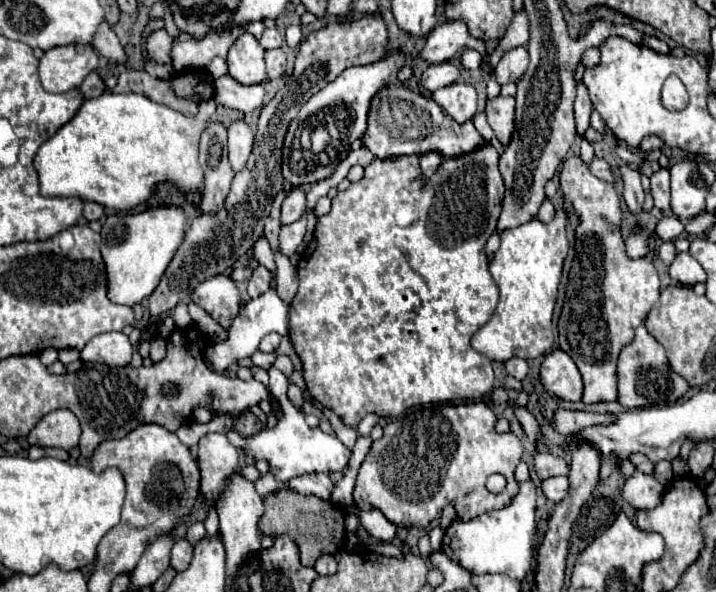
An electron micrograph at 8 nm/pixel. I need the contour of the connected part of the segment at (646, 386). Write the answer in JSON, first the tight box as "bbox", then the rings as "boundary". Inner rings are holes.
{"bbox":[617,326,689,408],"boundary":[[[639,326],[635,332],[635,340],[623,348],[617,364],[617,378],[619,378],[619,404],[623,408],[645,408],[661,404],[673,404],[685,396],[689,384],[671,370],[669,360],[665,356],[665,348],[645,330]]]}

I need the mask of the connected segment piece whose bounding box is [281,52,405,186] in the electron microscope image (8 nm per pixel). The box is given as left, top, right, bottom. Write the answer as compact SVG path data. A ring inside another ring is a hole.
M401 52L393 54L393 56L385 56L381 58L379 62L375 64L369 64L369 66L353 66L353 68L347 68L335 82L327 84L323 90L319 90L317 94L313 94L301 108L299 116L289 124L289 130L285 134L285 142L283 142L283 178L285 182L289 182L291 186L307 186L307 184L315 184L319 180L325 180L329 178L335 168L339 166L339 162L343 162L351 150L351 144L357 142L365 128L367 128L367 110L369 110L369 102L371 98L375 96L375 92L385 84L385 80L389 78L389 74L399 66L403 64L405 56ZM305 130L309 132L311 136L311 152L307 152L305 148Z

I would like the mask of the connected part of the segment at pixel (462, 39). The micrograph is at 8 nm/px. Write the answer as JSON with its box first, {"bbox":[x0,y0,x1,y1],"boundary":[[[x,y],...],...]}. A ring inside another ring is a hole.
{"bbox":[421,20,485,64],"boundary":[[[451,20],[451,22],[439,24],[429,34],[429,38],[425,40],[421,58],[425,58],[431,64],[441,64],[445,60],[451,60],[465,48],[473,48],[473,50],[479,50],[481,54],[485,54],[483,42],[469,34],[467,24],[461,20]]]}

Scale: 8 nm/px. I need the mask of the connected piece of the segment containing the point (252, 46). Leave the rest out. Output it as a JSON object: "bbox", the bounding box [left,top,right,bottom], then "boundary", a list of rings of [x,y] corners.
{"bbox":[227,34,267,86],"boundary":[[[253,34],[239,36],[227,54],[229,76],[245,86],[265,82],[267,72],[263,52],[265,50],[261,48],[261,44]]]}

